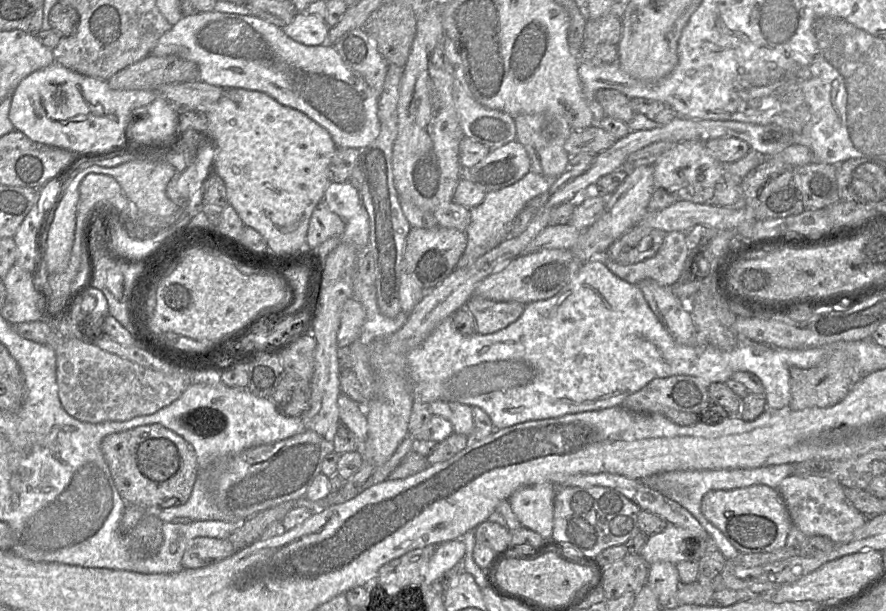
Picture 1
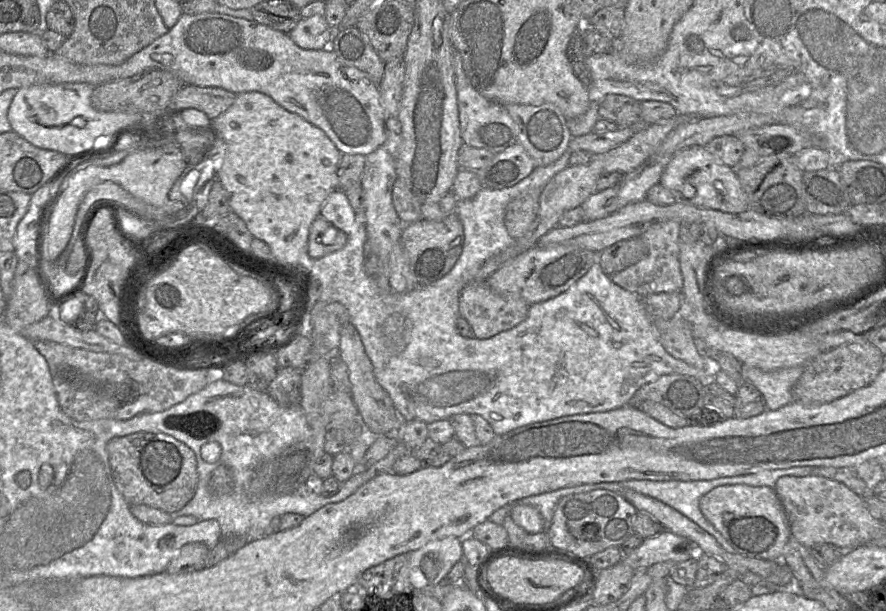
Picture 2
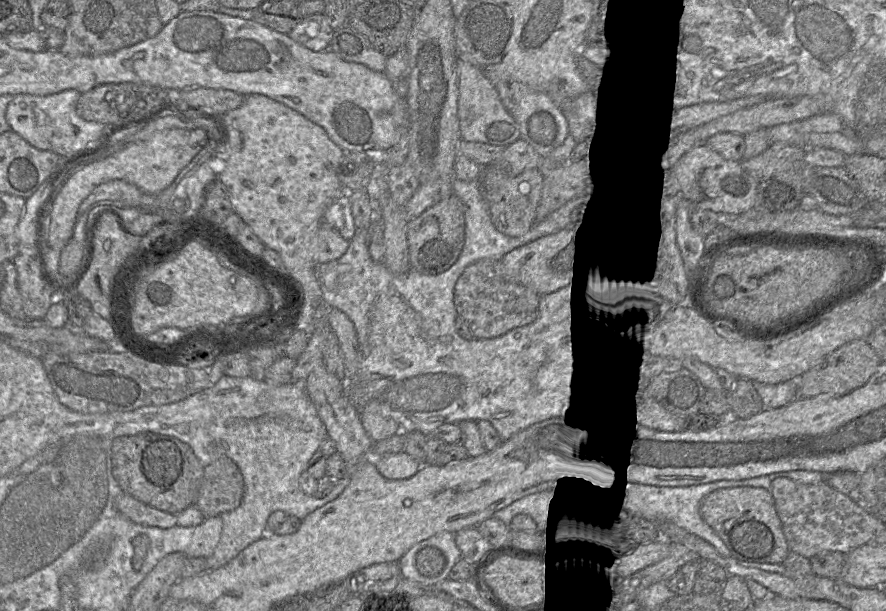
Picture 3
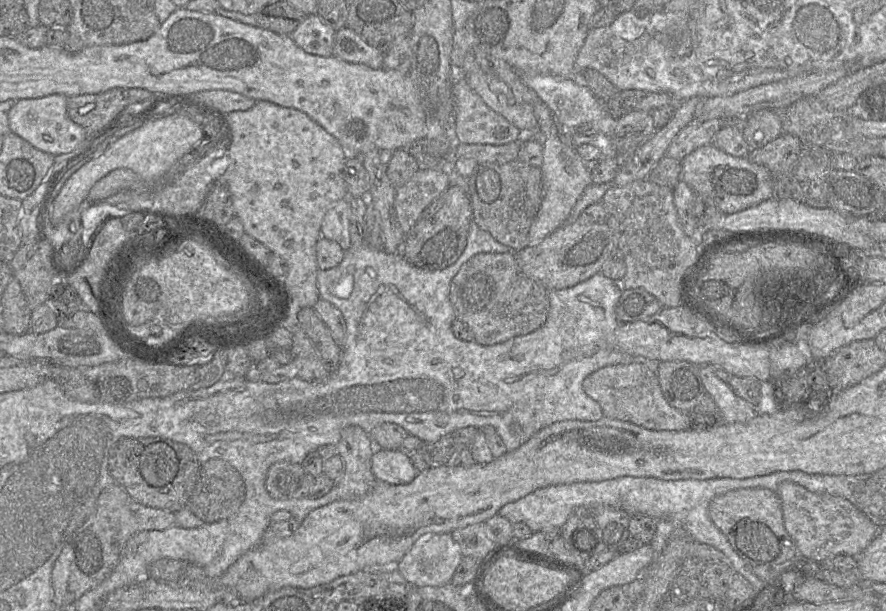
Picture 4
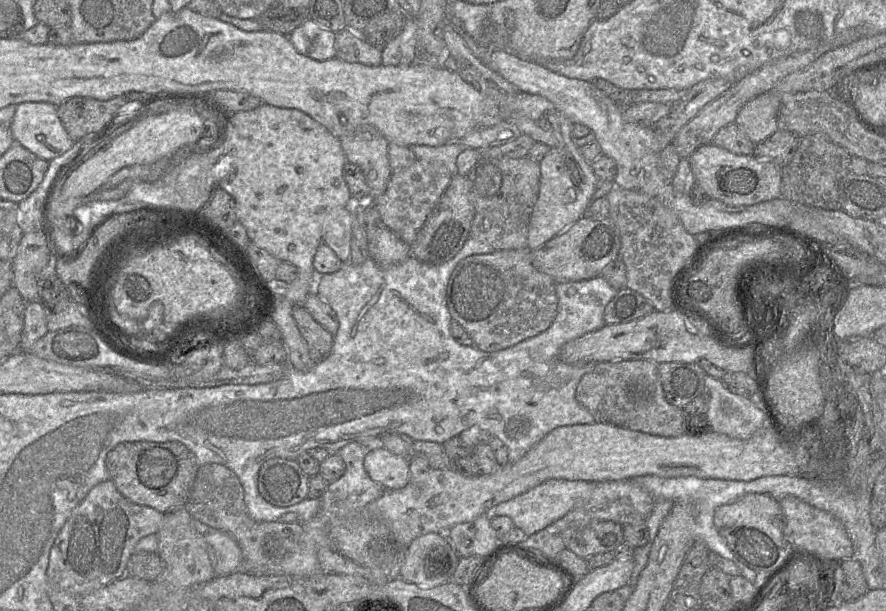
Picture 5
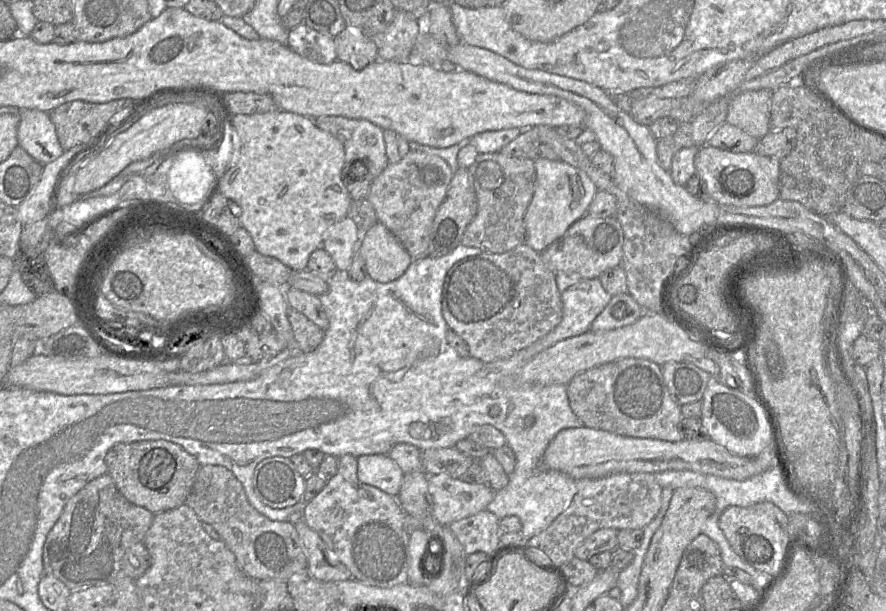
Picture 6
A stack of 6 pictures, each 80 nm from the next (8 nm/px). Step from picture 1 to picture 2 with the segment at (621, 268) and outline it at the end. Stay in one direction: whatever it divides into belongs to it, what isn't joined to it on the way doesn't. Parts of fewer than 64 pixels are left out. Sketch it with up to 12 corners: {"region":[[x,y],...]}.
{"region":[[656,222],[640,235],[637,263],[609,277],[643,297],[681,292],[682,225]]}

